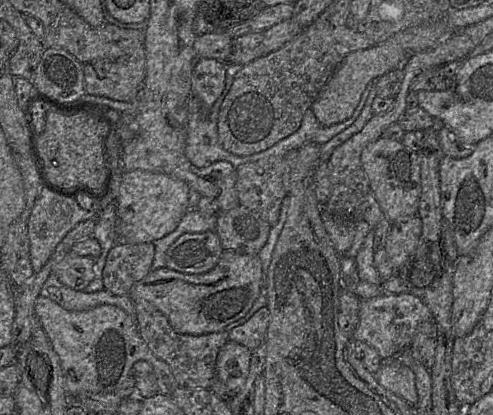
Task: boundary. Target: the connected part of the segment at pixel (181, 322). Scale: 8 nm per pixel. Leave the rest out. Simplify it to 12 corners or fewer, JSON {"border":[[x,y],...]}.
{"border":[[258,255],[202,274],[161,267],[129,296],[179,334],[225,330],[260,293]]}

